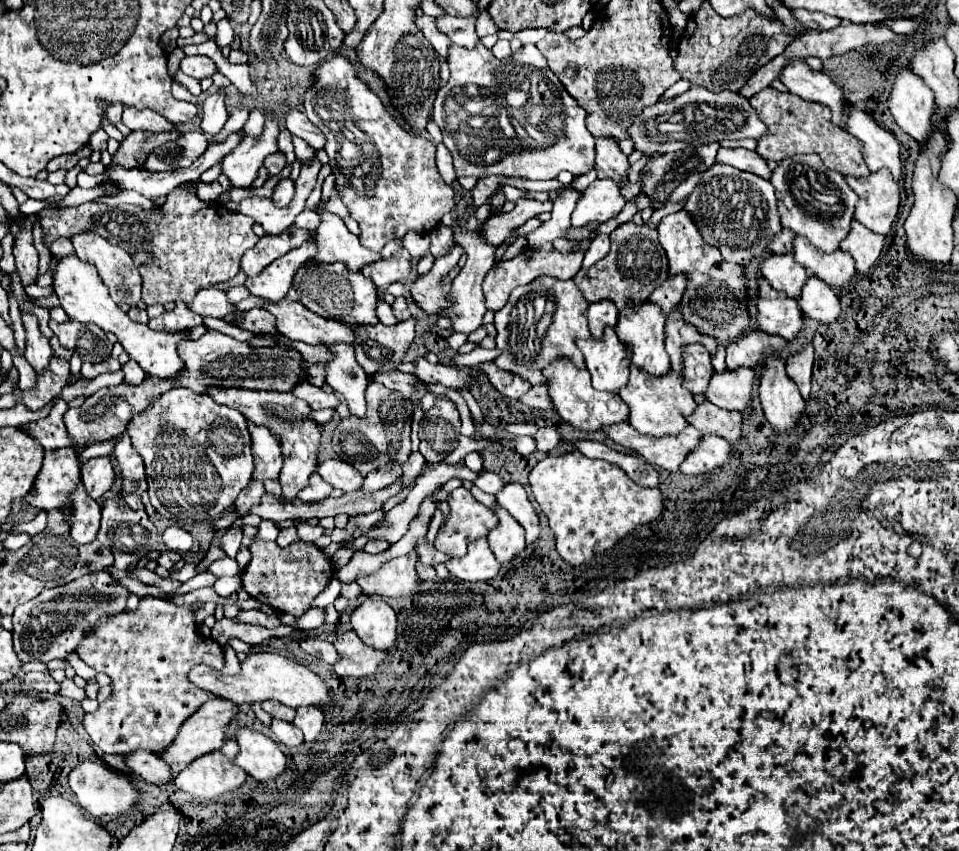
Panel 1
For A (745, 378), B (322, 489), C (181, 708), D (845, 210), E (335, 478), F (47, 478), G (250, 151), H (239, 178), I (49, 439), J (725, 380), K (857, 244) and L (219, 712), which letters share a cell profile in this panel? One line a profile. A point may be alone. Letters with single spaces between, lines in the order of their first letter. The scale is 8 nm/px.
A J
B
C
D
E
F
G H
I
K
L

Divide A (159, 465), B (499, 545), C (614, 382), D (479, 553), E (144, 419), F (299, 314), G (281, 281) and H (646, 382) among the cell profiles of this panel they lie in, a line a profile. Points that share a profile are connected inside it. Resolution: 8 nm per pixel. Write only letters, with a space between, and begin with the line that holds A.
A E
B
C
D
F
G
H

